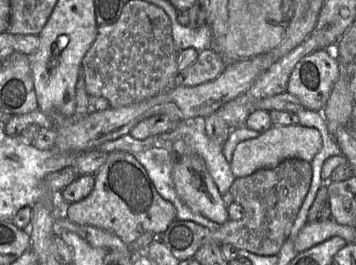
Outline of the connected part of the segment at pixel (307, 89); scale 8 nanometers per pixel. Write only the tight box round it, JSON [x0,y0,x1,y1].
[287,49,340,112]

